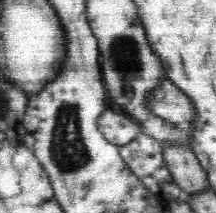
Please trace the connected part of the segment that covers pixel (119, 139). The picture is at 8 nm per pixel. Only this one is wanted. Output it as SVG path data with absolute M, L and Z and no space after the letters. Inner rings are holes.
M106 109L99 118L100 133L114 145L126 145L142 133L142 128L123 112L115 113L111 109Z

